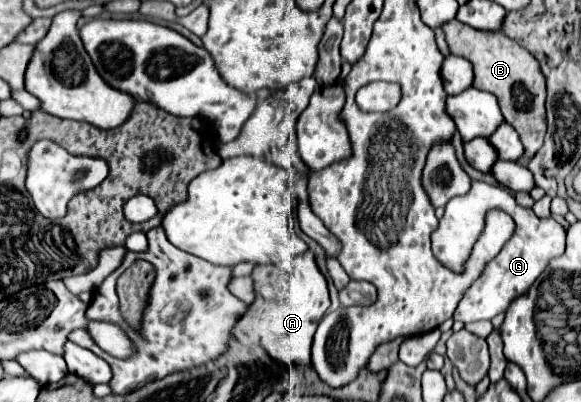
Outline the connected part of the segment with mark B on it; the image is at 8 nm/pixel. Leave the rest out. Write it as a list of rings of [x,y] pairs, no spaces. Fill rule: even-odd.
[[[458,19],[450,21],[450,25],[442,27],[446,33],[446,41],[452,55],[464,57],[474,67],[474,87],[482,91],[490,91],[498,97],[502,115],[506,123],[510,123],[526,149],[526,157],[522,157],[522,165],[526,165],[536,151],[544,143],[546,135],[546,77],[540,71],[540,63],[530,55],[530,51],[522,49],[516,41],[506,37],[504,33],[480,33],[478,29],[470,29],[462,25]]]

